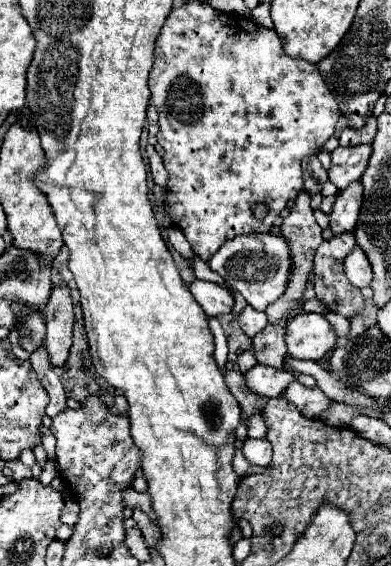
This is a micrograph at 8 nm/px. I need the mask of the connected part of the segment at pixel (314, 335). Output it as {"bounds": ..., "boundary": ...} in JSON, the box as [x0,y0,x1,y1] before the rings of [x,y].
{"bounds":[285,313,337,361],"boundary":[[[299,313],[291,321],[287,321],[285,343],[291,357],[321,361],[335,349],[337,333],[323,315]]]}

